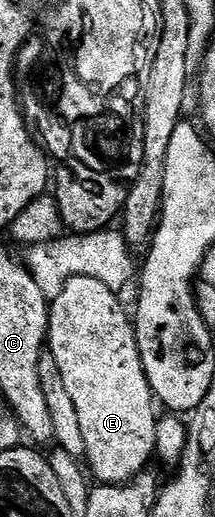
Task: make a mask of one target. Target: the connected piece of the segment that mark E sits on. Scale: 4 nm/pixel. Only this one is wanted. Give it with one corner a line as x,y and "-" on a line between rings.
73,277
66,282
62,294
50,301
48,309
46,344
54,362
58,362
62,382
66,382
66,390
74,402
74,410
78,410
78,426
82,426
82,442
86,442
84,456
87,467
102,484
127,484
149,467
148,459
152,460
156,456
158,404
140,357
136,329
130,319
129,309
127,312
119,299
118,293
98,278

